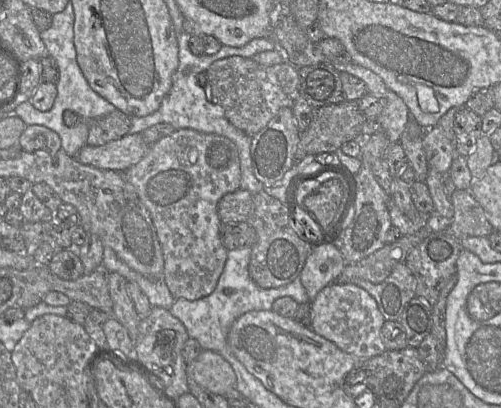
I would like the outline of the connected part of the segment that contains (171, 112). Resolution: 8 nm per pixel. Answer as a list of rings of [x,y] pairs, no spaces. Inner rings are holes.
[[[181,32],[178,41],[178,68],[173,75],[172,87],[163,99],[160,107],[153,113],[143,117],[132,117],[128,134],[141,133],[145,129],[159,123],[169,123],[175,129],[193,129],[201,133],[217,134],[230,139],[237,147],[240,159],[241,182],[240,188],[253,195],[261,192],[265,186],[254,175],[251,159],[252,137],[232,125],[226,118],[223,108],[208,100],[206,89],[198,83],[197,75],[204,72],[216,60],[230,56],[253,57],[257,53],[275,49],[276,43],[271,37],[254,38],[244,46],[231,47],[222,45],[220,50],[212,55],[194,55],[189,49],[190,34]]]

